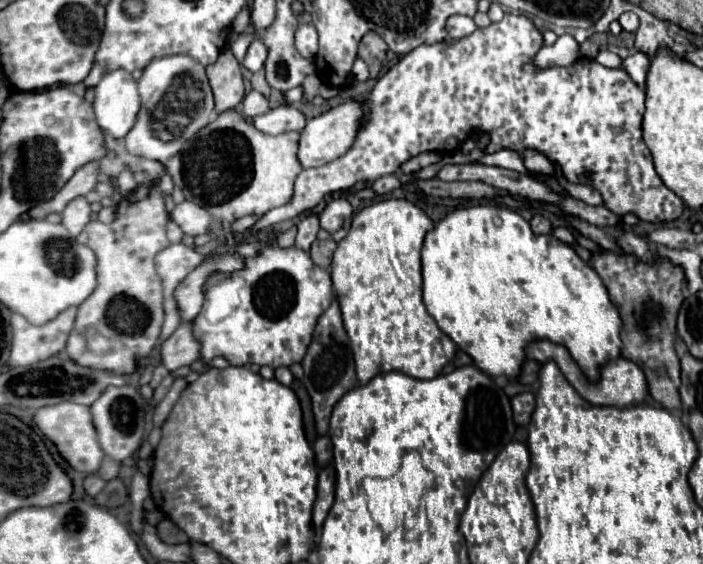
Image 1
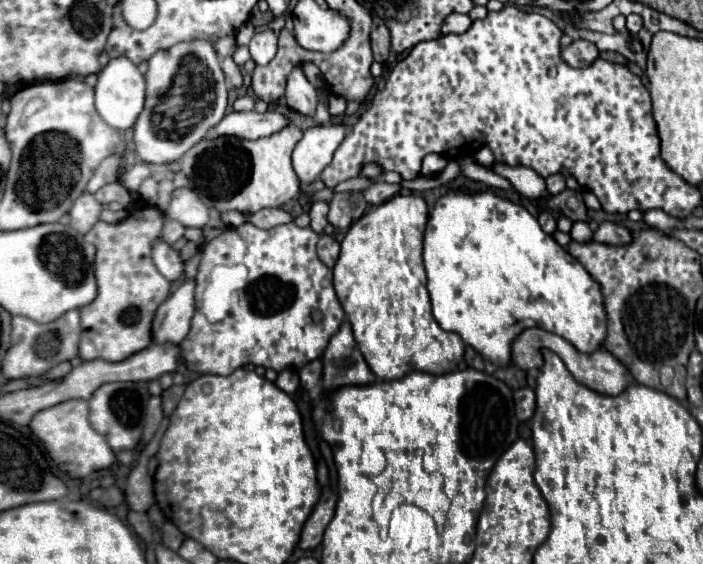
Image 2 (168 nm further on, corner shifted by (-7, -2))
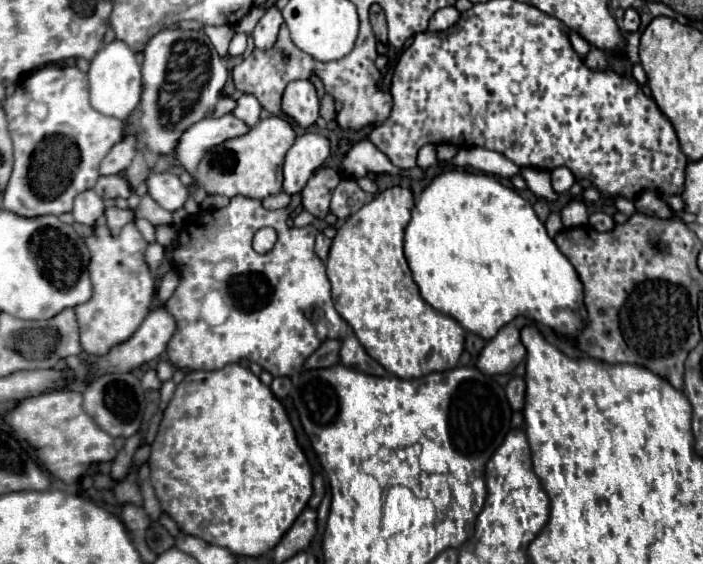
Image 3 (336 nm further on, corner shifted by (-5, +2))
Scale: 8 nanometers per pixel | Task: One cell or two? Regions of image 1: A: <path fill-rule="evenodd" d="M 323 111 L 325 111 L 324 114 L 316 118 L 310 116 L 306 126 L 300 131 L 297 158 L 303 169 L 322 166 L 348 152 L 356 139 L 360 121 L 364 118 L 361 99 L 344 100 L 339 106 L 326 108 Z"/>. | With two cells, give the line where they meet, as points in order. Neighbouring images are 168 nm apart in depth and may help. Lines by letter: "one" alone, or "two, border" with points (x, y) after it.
A: one

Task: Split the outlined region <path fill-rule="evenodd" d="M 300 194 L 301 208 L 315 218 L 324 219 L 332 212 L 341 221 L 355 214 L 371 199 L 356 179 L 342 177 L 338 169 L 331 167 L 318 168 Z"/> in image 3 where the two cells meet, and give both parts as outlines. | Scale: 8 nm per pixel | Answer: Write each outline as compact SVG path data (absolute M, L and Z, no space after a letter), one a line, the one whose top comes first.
M331 167L318 168L303 187L301 208L315 218L324 219L330 212L332 191L339 185L342 175L338 169Z
M342 177L339 185L332 191L330 212L338 220L344 221L351 214L355 214L357 210L360 210L370 199L371 196L359 187L356 179Z

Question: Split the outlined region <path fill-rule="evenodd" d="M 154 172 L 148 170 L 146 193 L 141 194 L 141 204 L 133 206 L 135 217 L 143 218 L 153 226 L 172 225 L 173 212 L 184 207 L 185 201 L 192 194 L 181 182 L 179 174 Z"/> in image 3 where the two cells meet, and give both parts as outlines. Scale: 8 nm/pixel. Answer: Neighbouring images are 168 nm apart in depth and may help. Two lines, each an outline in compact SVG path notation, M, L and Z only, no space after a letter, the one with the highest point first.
M148 170L146 193L151 196L155 203L159 204L169 212L175 212L184 207L185 201L192 194L181 182L179 174L166 172L154 172Z
M143 193L138 198L139 200L141 200L141 204L137 208L133 206L135 217L148 220L153 226L172 225L173 213L155 203L151 196Z

